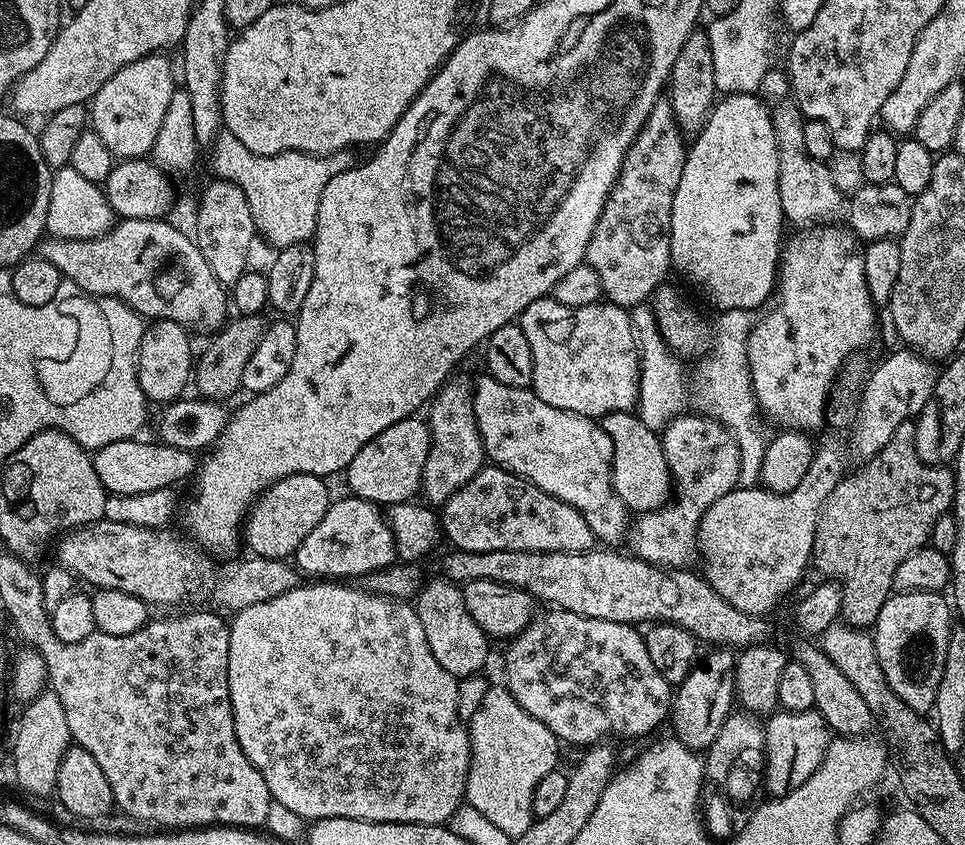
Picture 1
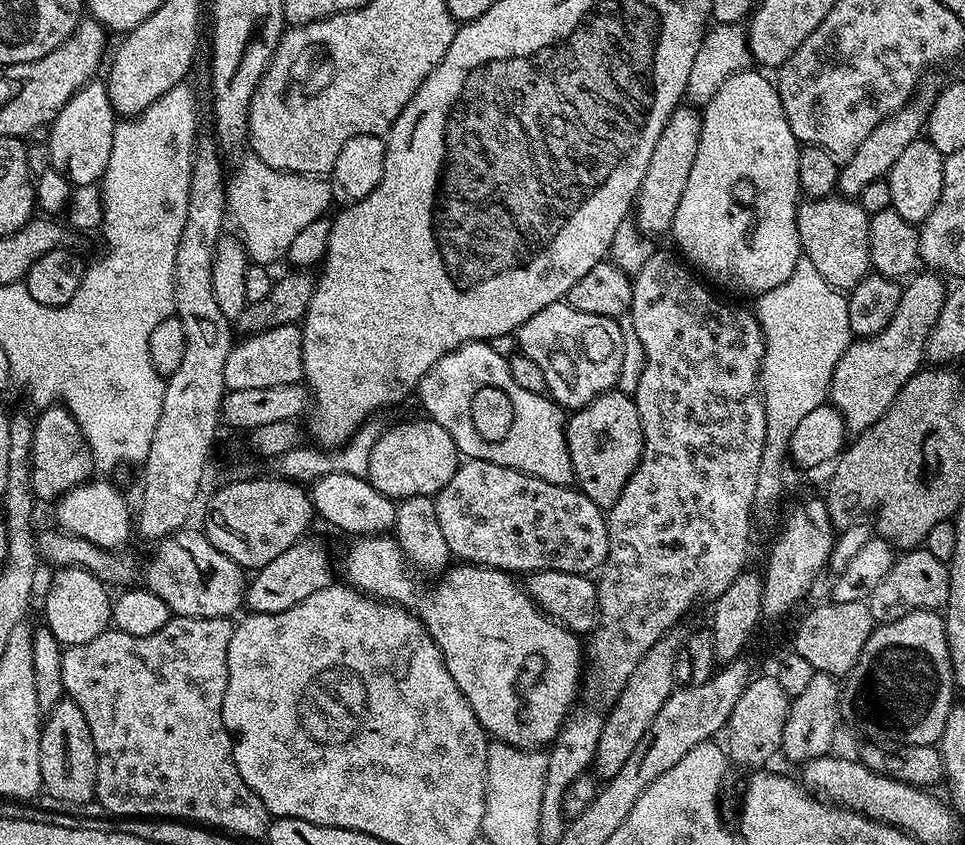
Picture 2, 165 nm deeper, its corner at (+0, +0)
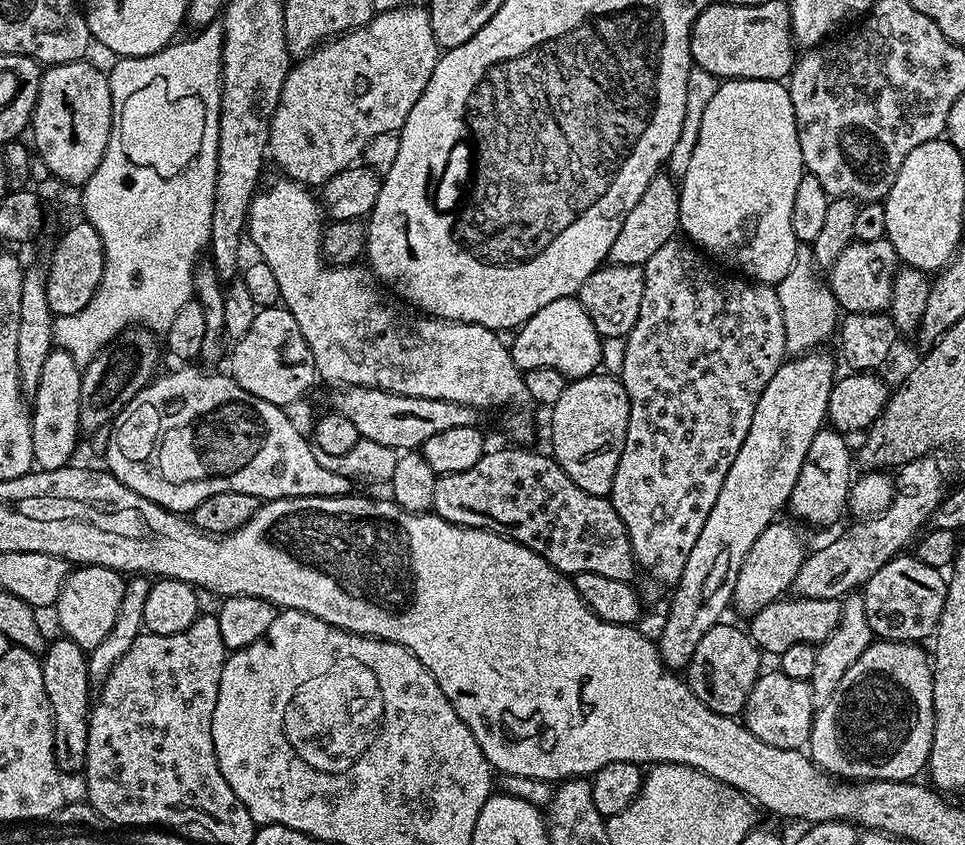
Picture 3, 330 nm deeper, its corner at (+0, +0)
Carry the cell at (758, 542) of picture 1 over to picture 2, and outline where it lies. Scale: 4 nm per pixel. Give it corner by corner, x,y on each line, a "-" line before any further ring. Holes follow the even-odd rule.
922,272
913,275
907,281
908,288
906,284
901,291
898,310
894,310
890,326
873,336
853,339
846,354
838,358
838,366
834,366
830,403
840,411
849,433
859,434
874,426
874,422
886,414
901,386
925,363
928,339
944,305
946,287
937,273

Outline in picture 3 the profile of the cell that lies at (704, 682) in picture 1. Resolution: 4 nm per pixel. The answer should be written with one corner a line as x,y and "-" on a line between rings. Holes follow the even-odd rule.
773,522
758,534
758,542
750,546
750,554
742,562
742,570
738,570
738,582
734,582
732,604
740,612
751,614
762,610
773,600
781,599
791,589
794,578
806,557
804,540
797,525

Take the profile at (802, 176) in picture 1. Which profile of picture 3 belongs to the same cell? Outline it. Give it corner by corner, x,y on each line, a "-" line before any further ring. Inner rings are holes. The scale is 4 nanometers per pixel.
887,238
878,242
856,240
848,244
842,254
838,254
838,262
832,264
826,283
832,289
837,305
845,313
882,312
892,303
892,288
896,285
897,271
898,257

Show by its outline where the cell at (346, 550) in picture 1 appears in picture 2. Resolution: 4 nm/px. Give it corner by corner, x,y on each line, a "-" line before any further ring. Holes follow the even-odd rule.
305,538
286,554
278,554
274,562
266,562
266,566
255,569
256,576
246,584
246,608
249,613
278,614
282,610
290,610
290,606
298,606
302,598
310,598
318,590
330,586
334,582
332,576
332,556
328,548
320,540

